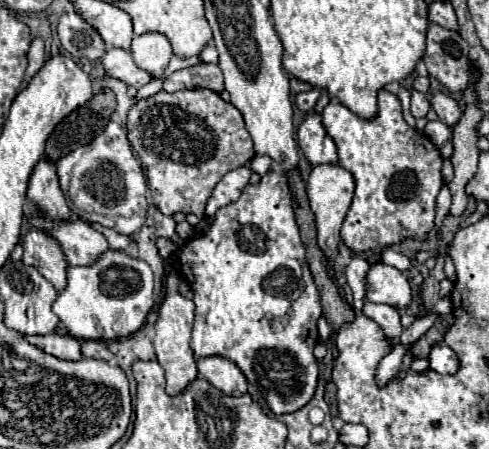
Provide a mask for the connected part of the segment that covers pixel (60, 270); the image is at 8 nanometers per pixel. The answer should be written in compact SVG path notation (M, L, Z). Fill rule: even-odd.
M28 231L22 239L26 265L34 265L58 291L66 287L66 261L58 243L44 231Z

